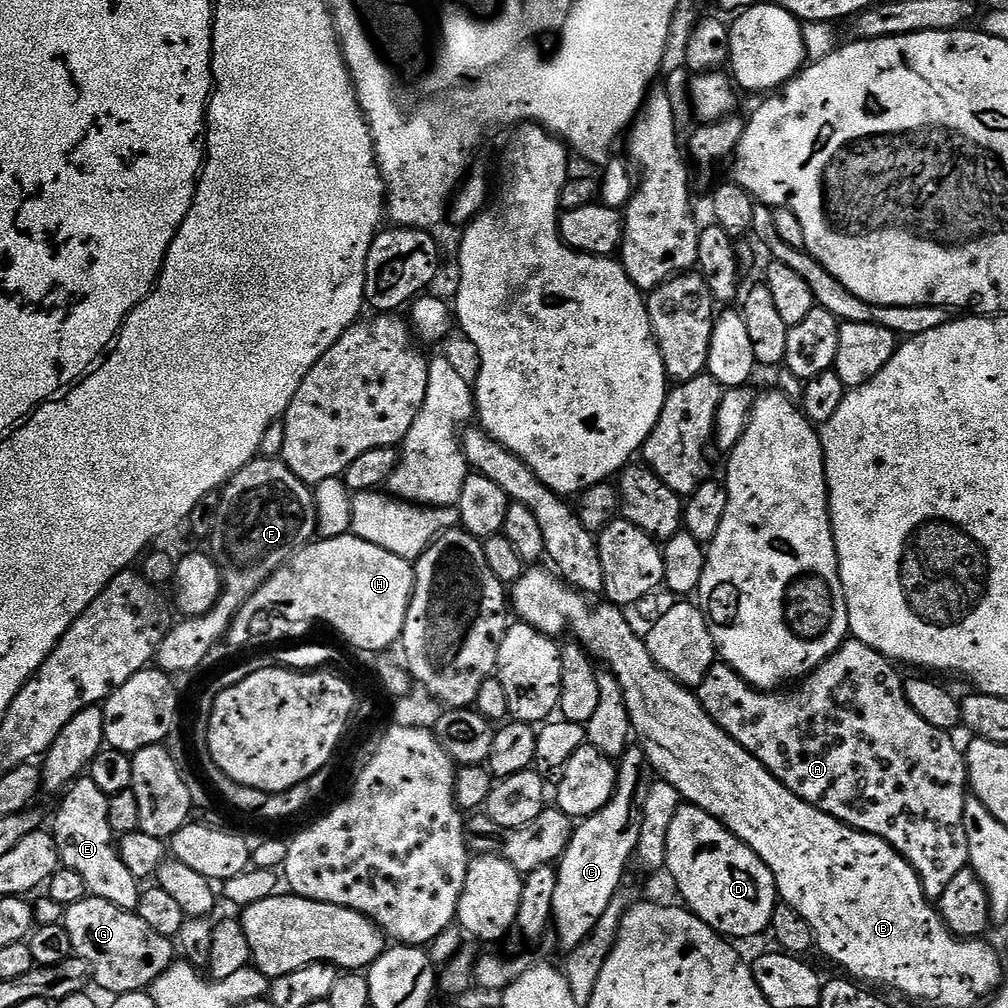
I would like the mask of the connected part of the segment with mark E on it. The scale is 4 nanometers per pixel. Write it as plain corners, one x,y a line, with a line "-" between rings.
88,774
81,776
59,797
60,809
50,831
56,838
61,865
82,874
91,895
119,908
134,910
140,901
142,888
134,874
126,870
126,862
120,860
120,850
114,843
110,826
108,798
109,795
103,793

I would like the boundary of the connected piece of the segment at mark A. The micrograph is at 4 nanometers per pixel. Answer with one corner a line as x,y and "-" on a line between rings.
854,639
845,640
844,644
832,656
828,656
809,676
803,677
795,685
793,692
784,690
761,690
753,688
723,662
717,662
710,666
706,678
702,678
698,689
700,705
706,710
706,714
715,724
730,738
734,738
748,753
770,773
775,780
782,782
798,798
802,798
808,804
812,804
818,810
830,814
835,820
843,824
849,824
858,832
869,832
872,836
882,838
892,847
918,874
922,882
922,890
929,900
936,902
946,886
953,881
959,871
967,869
968,843
966,842
966,826
962,826
962,814
964,813
964,801
968,788
968,765
963,751
956,749
956,744
951,740
949,733
942,728
930,726
926,718
914,714
910,702
904,693
904,680
896,673
897,665
883,656
878,650
866,646

